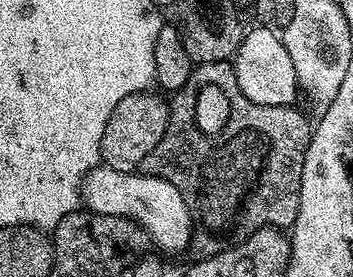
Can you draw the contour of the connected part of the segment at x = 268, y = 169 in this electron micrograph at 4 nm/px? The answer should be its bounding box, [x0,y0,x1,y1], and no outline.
[161,60,314,258]

